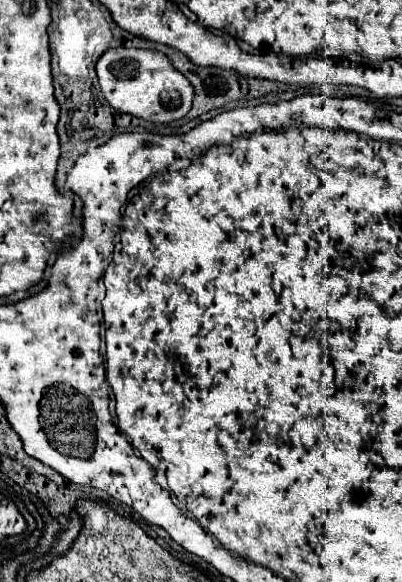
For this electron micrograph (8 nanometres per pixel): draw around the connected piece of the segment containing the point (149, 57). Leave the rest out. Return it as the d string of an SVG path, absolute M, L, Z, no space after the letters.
M126 47L110 49L102 55L102 59L98 59L96 73L104 99L120 113L128 113L152 123L170 123L182 119L192 107L194 87L160 51Z

